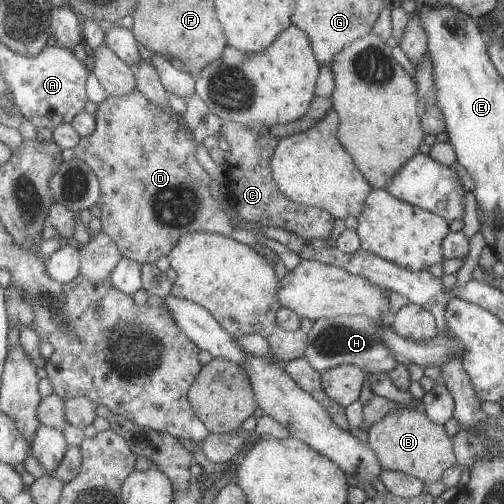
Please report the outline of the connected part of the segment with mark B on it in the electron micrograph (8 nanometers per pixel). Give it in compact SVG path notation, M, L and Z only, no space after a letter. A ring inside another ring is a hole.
M410 407L389 412L381 422L373 425L368 431L368 444L374 448L384 470L402 471L425 484L442 481L443 474L459 464L446 426L433 422L426 413Z

